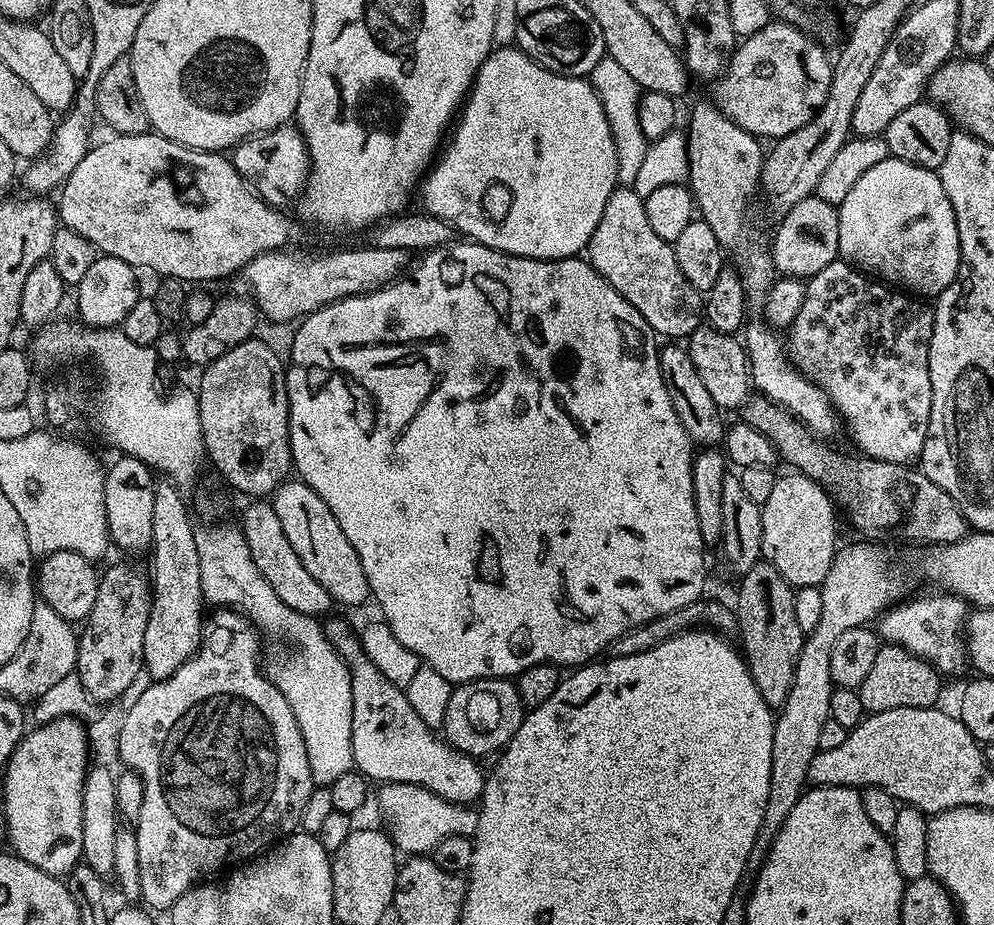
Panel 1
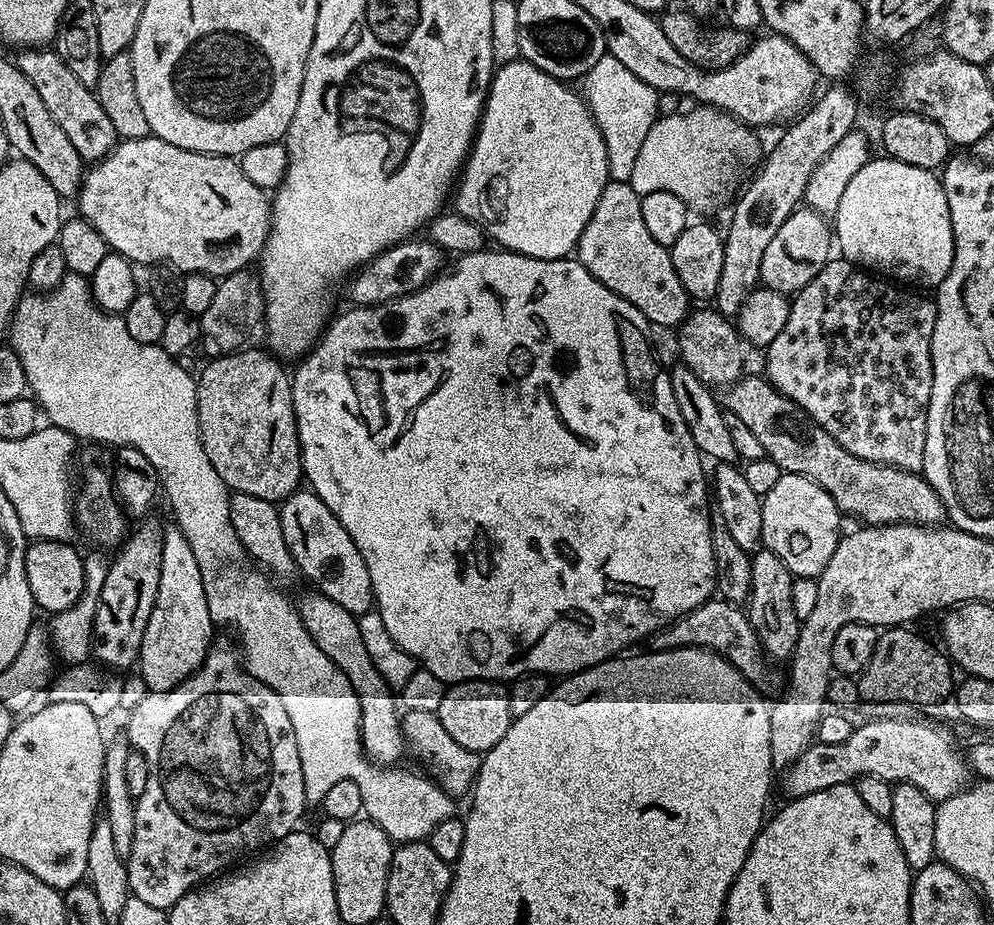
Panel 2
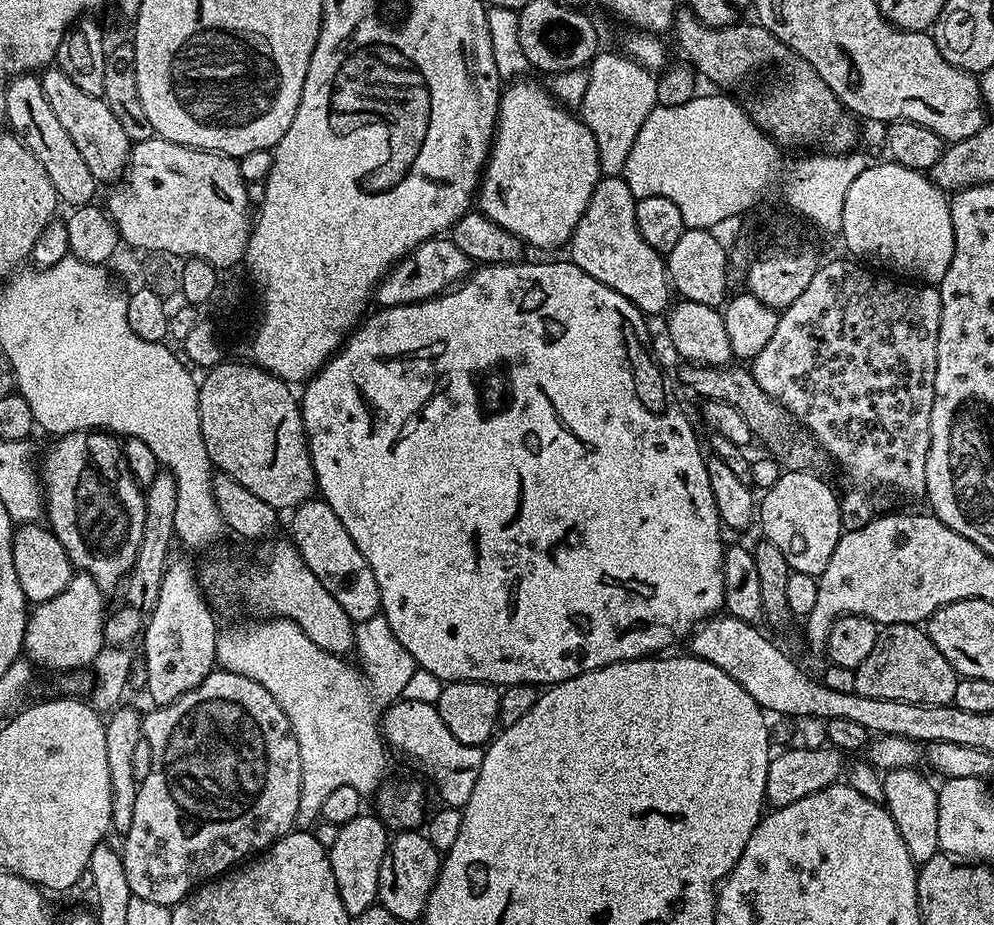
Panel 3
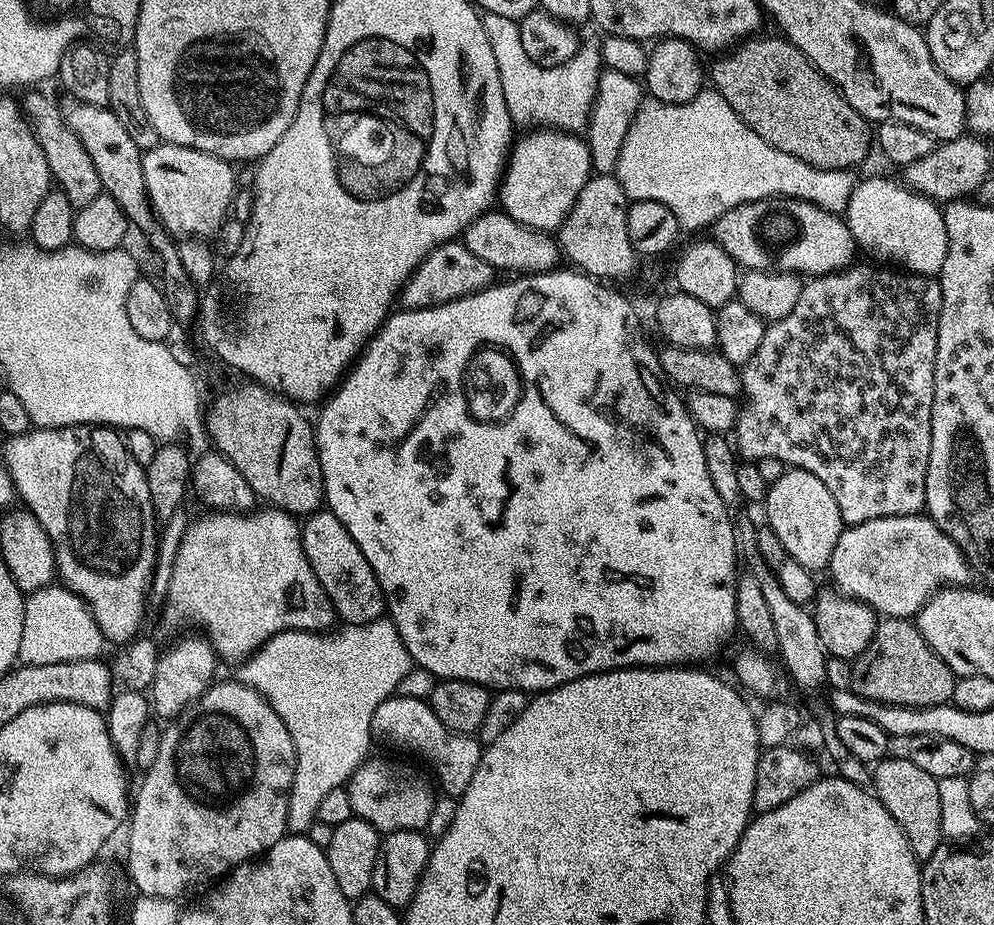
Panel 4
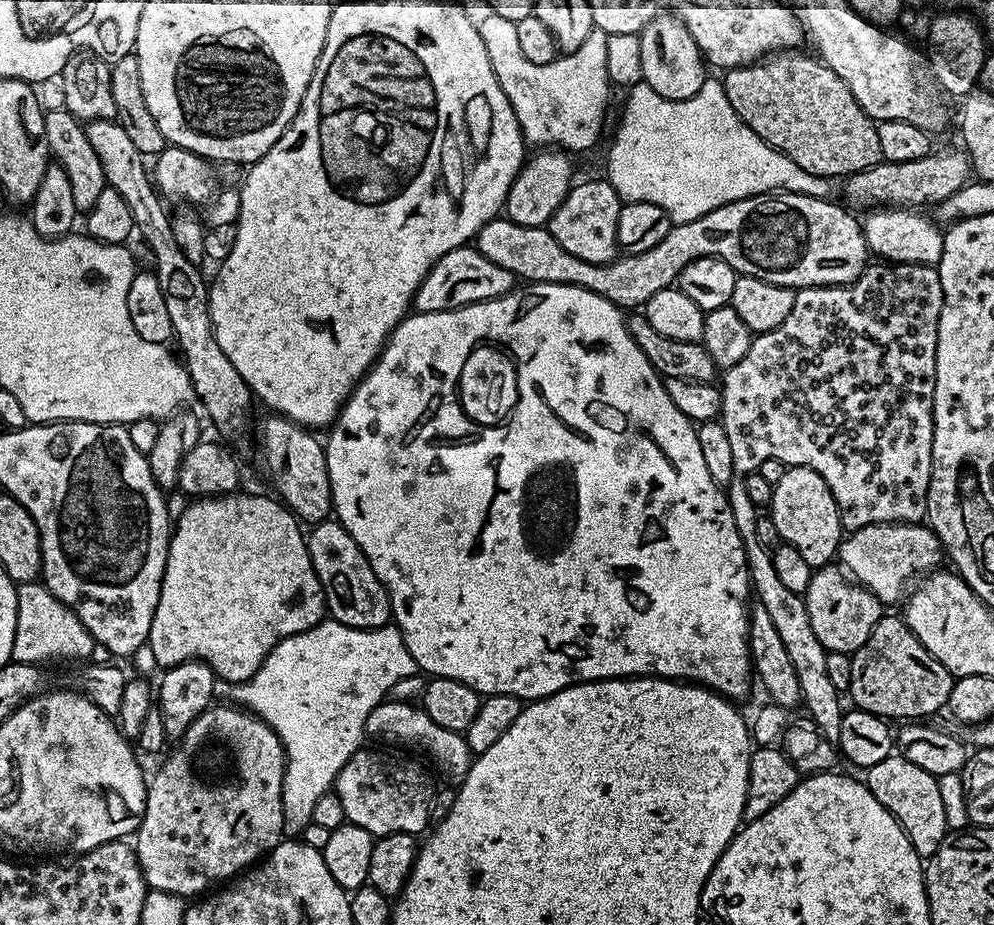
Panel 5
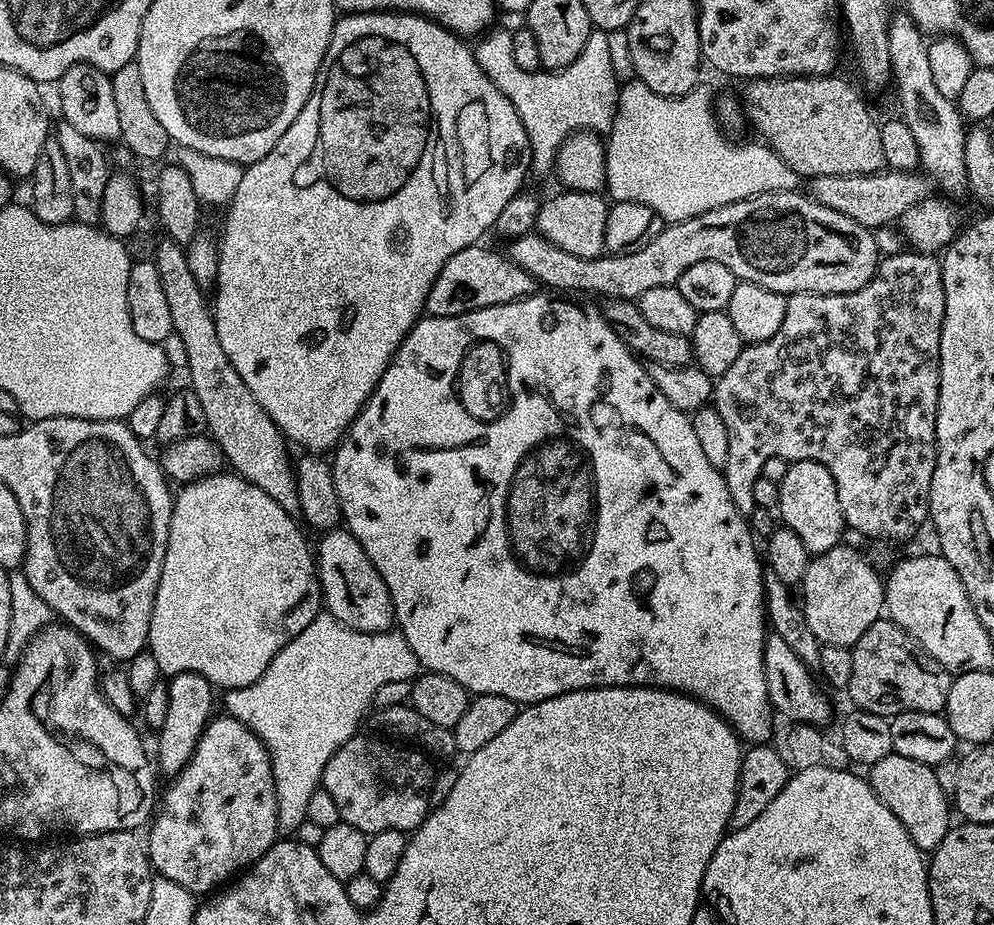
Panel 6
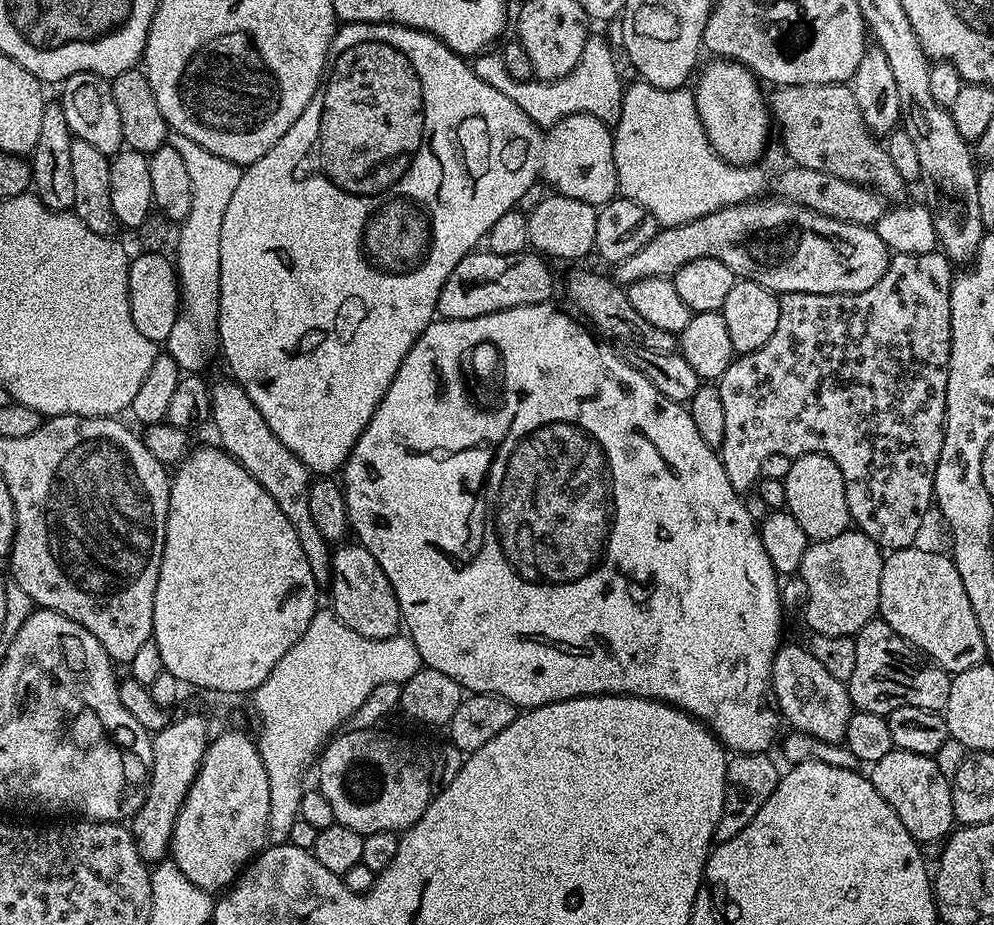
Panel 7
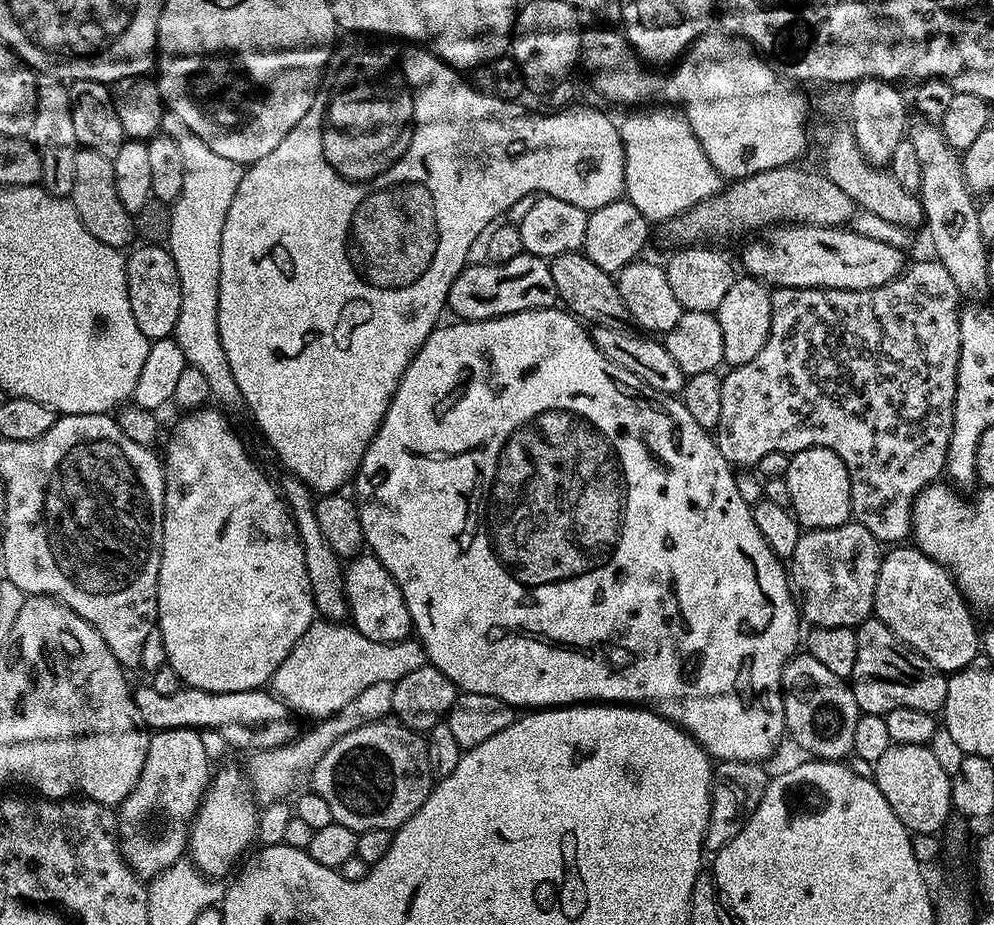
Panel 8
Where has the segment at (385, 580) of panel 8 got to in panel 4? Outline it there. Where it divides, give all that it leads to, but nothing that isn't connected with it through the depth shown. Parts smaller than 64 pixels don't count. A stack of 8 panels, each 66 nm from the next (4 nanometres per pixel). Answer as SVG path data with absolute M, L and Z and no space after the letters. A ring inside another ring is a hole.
M327 510L313 512L303 521L300 537L302 550L306 550L306 558L314 574L318 574L322 590L326 590L333 610L341 621L344 620L345 625L369 624L385 615L386 605L382 586L370 562L366 562L366 554L358 550L358 542L350 538L350 530L346 530L346 526L338 522L336 515Z

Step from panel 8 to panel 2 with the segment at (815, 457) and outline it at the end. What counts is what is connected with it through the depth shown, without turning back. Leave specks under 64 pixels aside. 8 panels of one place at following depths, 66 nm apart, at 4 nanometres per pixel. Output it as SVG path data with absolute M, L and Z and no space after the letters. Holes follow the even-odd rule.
M785 472L778 478L777 484L761 499L762 506L762 534L763 547L768 548L797 576L811 576L813 578L826 570L826 562L834 555L838 546L842 529L840 520L842 514L836 509L834 498L822 490L810 478L802 474Z

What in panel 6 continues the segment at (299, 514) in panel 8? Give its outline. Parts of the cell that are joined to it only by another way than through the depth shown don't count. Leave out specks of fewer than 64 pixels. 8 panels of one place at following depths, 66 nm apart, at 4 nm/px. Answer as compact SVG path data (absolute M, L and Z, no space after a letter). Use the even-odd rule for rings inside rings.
M161 239L156 246L154 263L158 266L162 290L170 305L173 333L182 338L186 346L187 383L194 394L198 394L202 414L206 414L207 435L216 441L235 475L258 485L263 492L270 494L270 498L274 498L274 502L278 502L278 506L282 506L282 510L299 513L294 460L288 457L286 437L270 414L258 406L258 398L250 394L250 386L242 382L238 370L234 370L230 358L226 358L226 350L222 350L222 342L218 342L216 317L209 297L208 300L204 297L205 289L190 271L187 251L173 240Z

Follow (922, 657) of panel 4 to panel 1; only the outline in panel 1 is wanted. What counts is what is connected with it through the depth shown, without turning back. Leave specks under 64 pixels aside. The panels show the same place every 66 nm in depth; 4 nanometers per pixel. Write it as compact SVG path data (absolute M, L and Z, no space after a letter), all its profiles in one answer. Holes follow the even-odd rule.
M881 643L878 655L870 666L866 678L862 678L858 689L865 713L875 714L895 708L930 708L940 696L942 677L936 667L927 664L921 656L907 652L899 644Z

